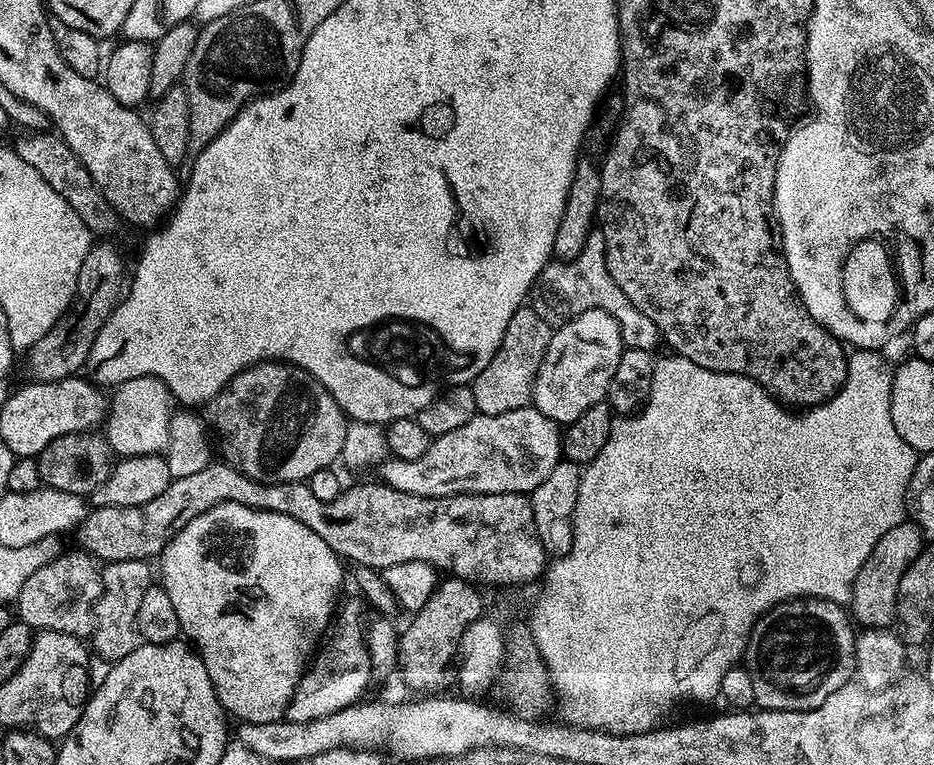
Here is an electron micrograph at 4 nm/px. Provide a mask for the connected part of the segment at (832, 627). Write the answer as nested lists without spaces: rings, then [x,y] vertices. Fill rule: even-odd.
[[[806,596],[799,600],[783,600],[781,604],[775,604],[769,612],[763,612],[756,620],[756,625],[748,636],[748,645],[744,648],[742,657],[743,667],[747,668],[750,674],[750,682],[754,682],[755,707],[760,710],[794,710],[795,712],[805,712],[814,710],[834,694],[842,686],[846,686],[852,679],[856,670],[856,637],[853,621],[849,613],[843,607],[829,600],[820,600],[817,596]]]

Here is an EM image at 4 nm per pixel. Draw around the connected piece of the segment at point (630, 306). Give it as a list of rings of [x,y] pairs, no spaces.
[[[593,230],[586,238],[586,246],[573,260],[553,259],[538,274],[538,278],[532,283],[530,293],[530,306],[552,329],[558,329],[566,322],[578,318],[578,314],[586,314],[586,310],[606,310],[614,322],[618,322],[618,330],[622,334],[622,342],[625,348],[634,350],[646,350],[655,353],[658,333],[654,322],[618,290],[618,282],[610,278],[610,270],[606,266],[606,254],[604,253],[604,239],[598,230]]]

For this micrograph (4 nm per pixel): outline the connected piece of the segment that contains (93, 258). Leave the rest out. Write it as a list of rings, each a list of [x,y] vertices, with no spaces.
[[[104,238],[89,248],[86,258],[82,258],[82,270],[78,270],[77,293],[72,301],[72,307],[46,335],[27,349],[28,368],[32,371],[33,381],[65,380],[67,376],[77,375],[87,365],[90,346],[94,346],[98,330],[106,326],[106,318],[110,318],[126,288],[124,256],[120,253],[119,246],[111,244],[112,242],[111,239]]]

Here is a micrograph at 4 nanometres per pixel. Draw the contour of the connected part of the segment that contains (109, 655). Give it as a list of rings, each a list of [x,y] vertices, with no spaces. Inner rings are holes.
[[[127,560],[103,565],[100,577],[104,592],[96,603],[96,628],[90,637],[95,655],[97,652],[107,662],[115,662],[126,658],[126,654],[130,654],[141,643],[140,633],[136,630],[138,605],[142,603],[142,594],[146,594],[153,583],[152,576],[154,580],[153,565],[147,560]]]

